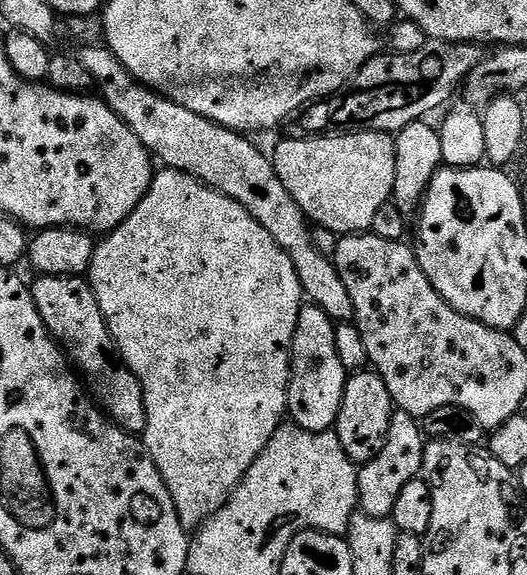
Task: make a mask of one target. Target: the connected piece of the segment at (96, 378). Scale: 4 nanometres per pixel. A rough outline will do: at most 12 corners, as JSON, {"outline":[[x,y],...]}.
{"outline":[[41,275],[39,317],[101,410],[144,432],[143,389],[88,282]]}

